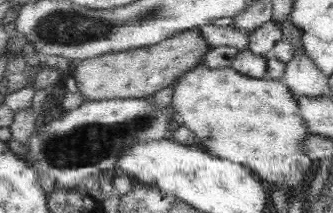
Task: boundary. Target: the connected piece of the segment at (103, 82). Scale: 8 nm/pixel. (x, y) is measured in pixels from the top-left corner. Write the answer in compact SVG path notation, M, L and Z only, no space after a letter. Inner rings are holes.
M192 29L170 35L155 46L88 59L72 70L74 91L81 94L84 102L149 97L191 70L204 59L208 49L209 45L199 30Z

